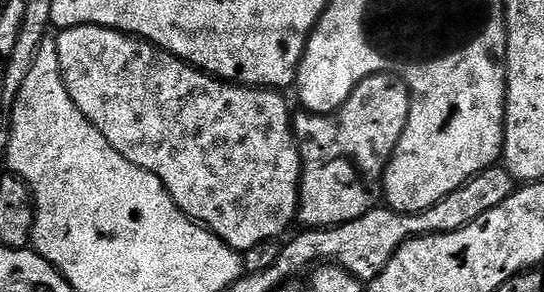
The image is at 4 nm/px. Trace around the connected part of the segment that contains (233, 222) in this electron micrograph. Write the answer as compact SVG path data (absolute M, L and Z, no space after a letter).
M80 25L74 29L63 29L56 34L57 50L59 51L59 67L61 78L67 87L67 95L83 111L83 115L99 131L103 131L103 139L123 155L123 159L131 159L135 167L143 167L143 171L151 171L159 183L171 195L171 199L191 218L210 229L221 241L226 241L232 249L244 251L255 247L255 243L278 240L289 229L292 221L298 220L297 205L301 202L301 152L297 140L293 138L294 114L289 113L289 105L282 94L275 89L258 89L252 85L238 85L232 81L220 81L217 77L210 77L202 69L181 61L171 55L166 49L152 45L150 41L143 41L140 37L130 37L118 29L105 29L101 25Z

